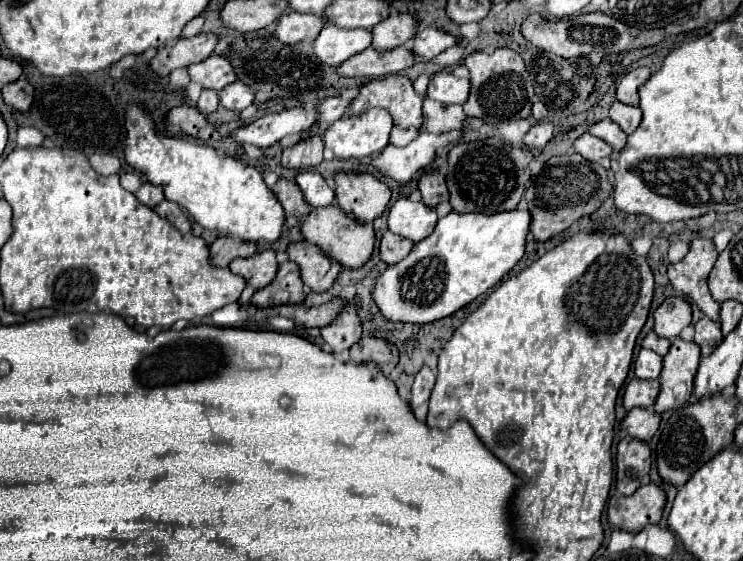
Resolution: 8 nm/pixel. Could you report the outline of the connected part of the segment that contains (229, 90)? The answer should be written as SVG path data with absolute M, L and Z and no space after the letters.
M232 82L218 92L218 98L224 108L242 112L254 102L254 92L250 92L250 88L246 88L246 84L242 82Z

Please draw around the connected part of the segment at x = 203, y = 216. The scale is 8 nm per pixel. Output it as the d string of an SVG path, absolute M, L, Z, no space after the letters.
M138 106L128 108L126 130L128 164L144 172L152 184L162 184L166 200L174 200L186 208L202 228L218 230L224 236L234 236L244 242L272 244L280 238L286 222L284 208L254 166L222 156L204 144L188 144L156 134L154 122Z

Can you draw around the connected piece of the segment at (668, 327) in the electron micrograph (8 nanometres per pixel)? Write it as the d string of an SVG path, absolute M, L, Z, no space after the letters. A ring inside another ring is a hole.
M666 298L654 312L654 332L662 338L676 338L692 322L692 308L684 298Z

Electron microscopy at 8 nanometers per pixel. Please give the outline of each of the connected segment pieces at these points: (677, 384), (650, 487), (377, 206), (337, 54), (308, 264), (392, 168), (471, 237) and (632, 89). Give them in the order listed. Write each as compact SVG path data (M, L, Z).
M676 338L668 354L664 356L664 366L660 374L660 394L654 402L656 414L682 408L688 402L698 362L698 346L694 342L684 342L682 338Z
M644 484L630 496L612 496L608 502L608 524L636 534L648 524L658 524L666 496L656 484Z
M340 172L336 180L336 206L358 222L374 222L390 202L390 190L370 174Z
M328 24L314 40L314 54L320 62L328 66L338 66L350 56L366 50L370 46L370 40L370 30L342 30Z
M306 242L292 244L292 246L288 246L288 256L292 262L296 262L300 266L302 282L312 292L330 290L332 284L336 282L338 272L342 270L342 266L334 258L326 256L314 244L306 244Z
M464 128L442 132L442 134L420 132L406 146L388 144L380 156L370 160L370 164L382 176L388 176L400 184L408 184L412 178L416 178L436 160L438 148L460 142L462 136L464 136Z
M510 210L510 212L498 212L498 214L458 214L450 212L448 216L440 218L432 236L426 240L414 244L412 252L398 262L396 266L390 266L376 282L374 288L374 302L378 304L380 312L394 322L412 322L412 324L426 324L440 318L446 318L454 314L458 308L472 302L476 296L490 290L494 284L502 280L502 276L514 268L514 264L524 256L526 248L526 234L530 230L532 216L528 210Z
M636 68L632 72L628 72L624 76L624 80L618 84L618 90L616 90L616 98L624 104L630 104L630 106L638 106L640 104L640 98L638 98L638 90L642 84L646 84L646 80L652 76L652 70L650 68Z

